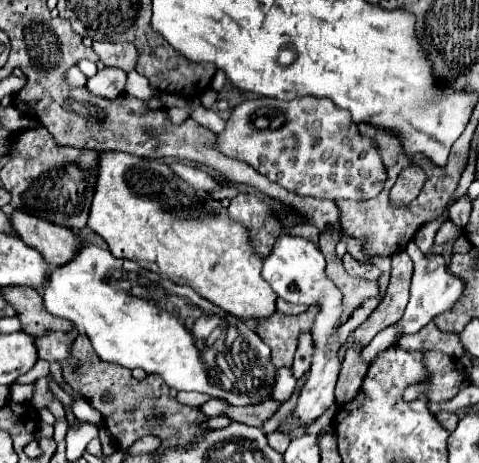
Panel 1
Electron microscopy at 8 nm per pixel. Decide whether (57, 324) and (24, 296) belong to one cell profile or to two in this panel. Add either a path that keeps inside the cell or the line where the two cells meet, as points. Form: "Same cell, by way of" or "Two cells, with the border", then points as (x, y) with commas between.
Same cell, by way of (56, 324)

